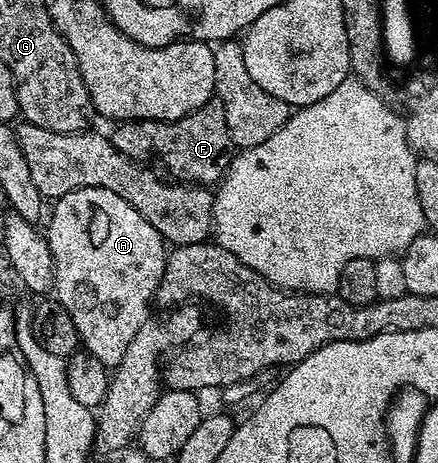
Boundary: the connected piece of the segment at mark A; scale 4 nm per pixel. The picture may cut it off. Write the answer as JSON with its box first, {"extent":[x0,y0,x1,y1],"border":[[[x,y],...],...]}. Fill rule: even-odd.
{"extent":[47,186,167,368],"border":[[[84,186],[83,188],[79,188],[78,190],[72,190],[71,192],[67,192],[62,196],[62,198],[56,199],[52,203],[51,213],[48,215],[49,218],[49,230],[47,229],[47,237],[49,240],[49,247],[51,248],[51,252],[53,253],[53,290],[55,291],[56,301],[61,302],[63,304],[63,308],[67,308],[67,316],[71,316],[71,320],[75,322],[75,328],[79,332],[79,336],[81,337],[81,346],[83,350],[90,354],[91,357],[95,357],[96,360],[99,360],[100,364],[108,368],[115,368],[119,364],[119,360],[123,360],[123,352],[127,352],[127,344],[131,344],[131,340],[135,340],[135,332],[139,332],[139,328],[144,322],[150,317],[151,311],[149,311],[149,302],[151,306],[151,301],[154,299],[154,296],[157,293],[157,285],[159,284],[159,280],[163,276],[163,268],[165,267],[165,259],[167,257],[167,243],[165,239],[162,238],[161,234],[152,227],[151,224],[147,222],[140,214],[139,211],[136,210],[135,207],[132,207],[127,199],[123,196],[119,196],[115,192],[111,192],[107,188],[95,188],[94,186]]]}

